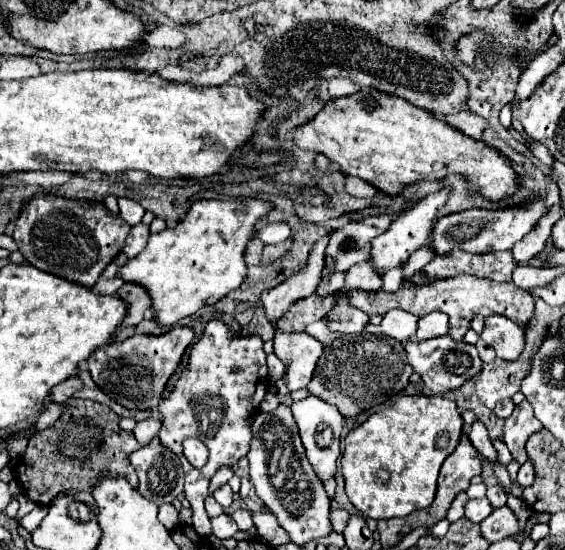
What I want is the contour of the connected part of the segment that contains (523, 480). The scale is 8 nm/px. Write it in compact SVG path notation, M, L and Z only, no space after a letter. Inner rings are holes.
M526 461L526 463L520 467L520 471L518 471L516 483L518 483L520 487L528 487L528 485L532 485L532 481L534 481L534 467L532 467L530 461Z

